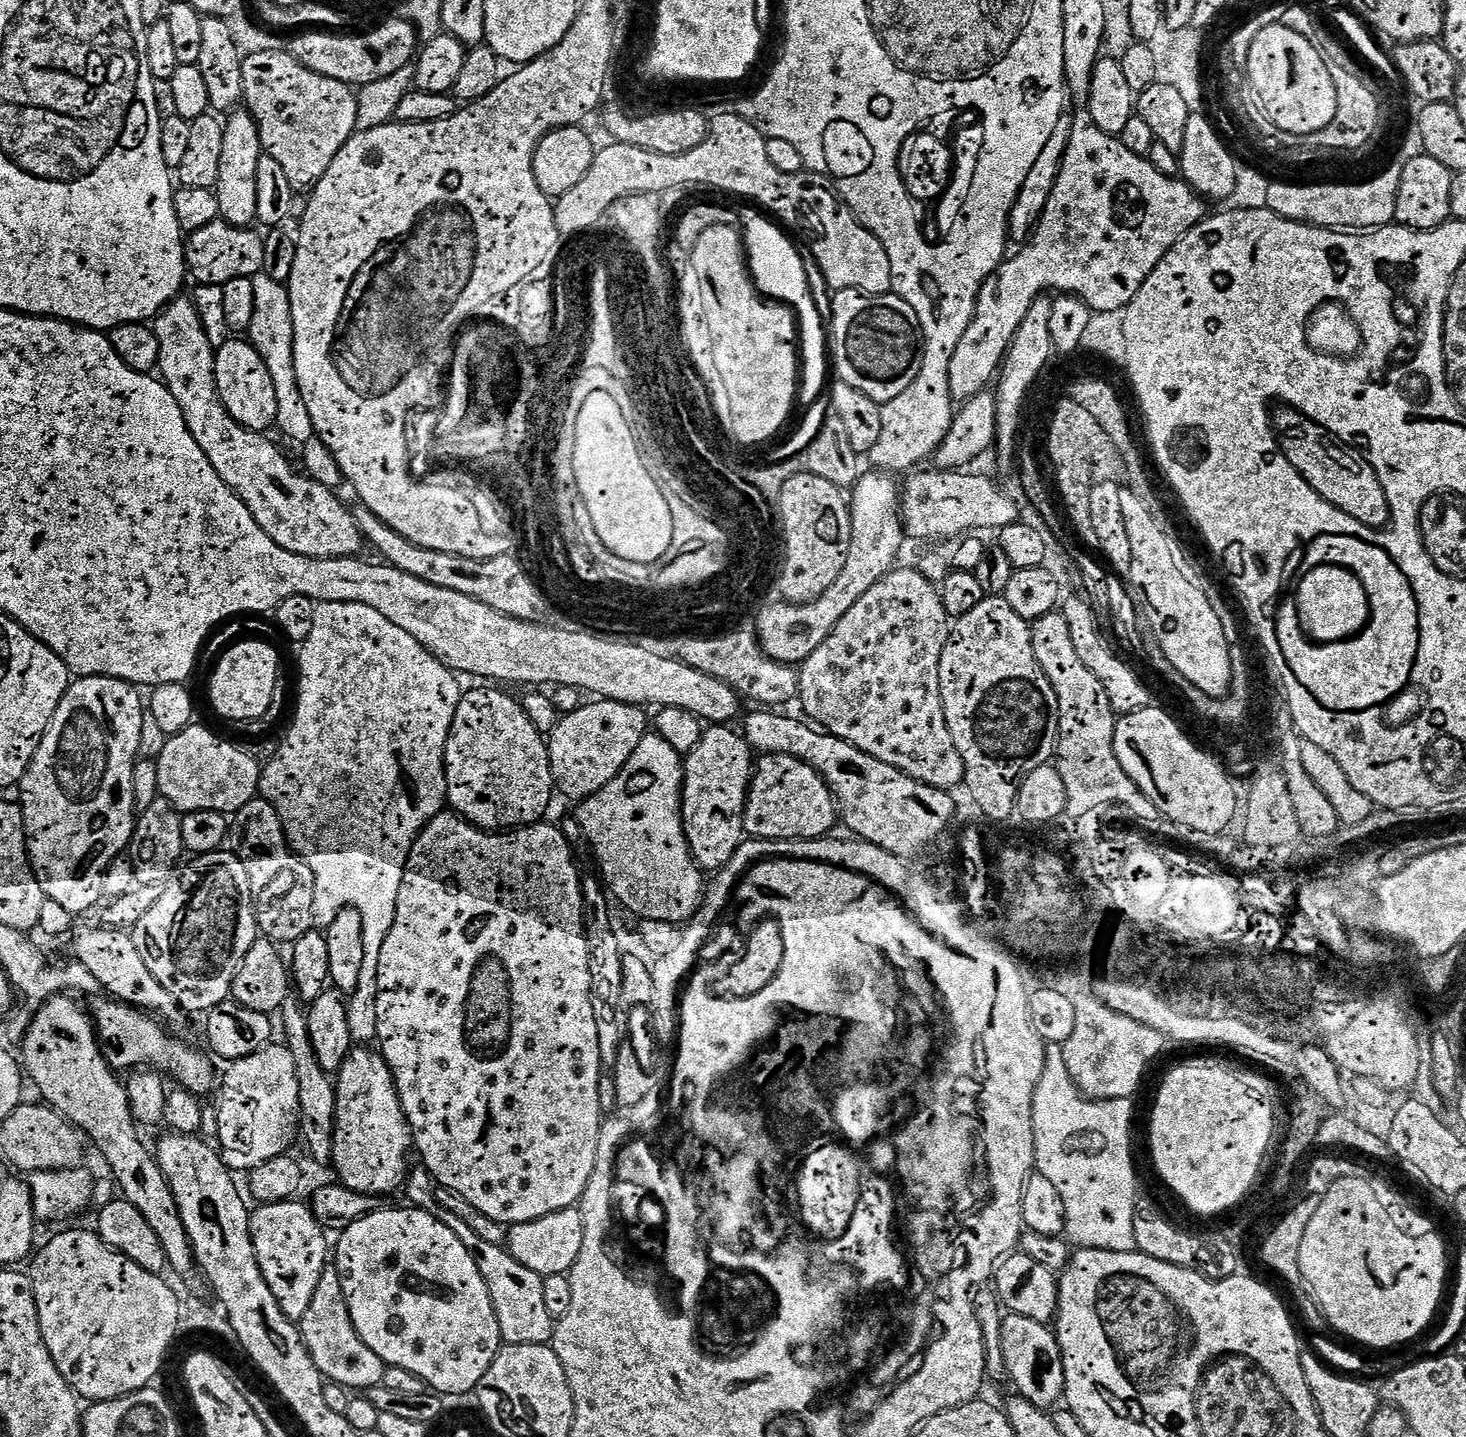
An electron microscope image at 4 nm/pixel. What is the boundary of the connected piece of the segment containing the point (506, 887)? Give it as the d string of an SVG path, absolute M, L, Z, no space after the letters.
M451 810L439 812L420 831L420 836L410 850L410 858L406 862L406 870L402 874L402 886L398 886L394 922L390 926L390 934L386 934L386 942L382 942L382 954L374 966L374 972L376 972L376 977L374 977L376 986L374 1040L376 1036L377 1042L380 1043L378 1051L388 1064L392 1077L396 1080L396 1093L412 1131L412 1143L415 1151L417 1153L420 1151L421 1161L419 1160L419 1163L427 1169L431 1179L437 1185L439 1185L438 1183L441 1184L439 1186L441 1189L454 1194L462 1194L462 1198L466 1198L466 1202L470 1202L470 1206L482 1210L482 1214L486 1214L486 1218L494 1218L494 1222L505 1226L537 1220L546 1214L560 1212L564 1208L575 1208L581 1203L588 1180L594 1176L592 1168L595 1169L597 1167L595 1152L602 1121L602 1111L600 1112L600 1024L596 1021L598 1008L594 1003L594 985L590 978L590 966L588 965L588 939L584 936L584 885L582 883L582 871L580 872L575 858L572 857L572 848L568 845L568 840L564 837L563 830L555 828L554 825L548 823L531 824L529 828L518 828L510 832L486 832L482 828L475 828L463 816L458 816Z

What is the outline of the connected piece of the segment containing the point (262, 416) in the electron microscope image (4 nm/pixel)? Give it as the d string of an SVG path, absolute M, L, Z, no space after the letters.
M230 338L216 349L216 365L214 366L218 394L234 422L238 422L251 432L269 431L276 422L278 414L278 394L274 394L274 381L270 378L270 370L266 370L266 362L262 362L262 354L244 338Z

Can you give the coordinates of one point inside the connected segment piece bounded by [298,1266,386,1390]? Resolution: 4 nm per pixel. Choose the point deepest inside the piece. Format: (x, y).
(335, 1347)

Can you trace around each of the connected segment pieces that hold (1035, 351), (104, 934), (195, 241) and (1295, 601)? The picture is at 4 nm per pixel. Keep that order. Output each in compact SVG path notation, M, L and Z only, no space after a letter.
M1045 294L1039 296L1030 306L1026 318L1022 318L1022 326L1018 326L1018 334L1008 347L1008 353L1004 356L1004 363L1000 366L998 379L994 384L996 394L996 439L994 441L994 453L1000 459L1000 464L1008 468L1016 460L1016 439L1020 436L1020 423L1024 420L1024 403L1036 384L1036 379L1044 372L1048 359L1054 356L1052 343L1050 342L1050 310L1053 297Z
M99 927L88 928L77 934L75 963L84 967L91 979L96 979L102 987L108 988L109 997L122 1004L130 1004L165 1021L182 1016L182 1009L174 997L160 985L154 974L150 974L150 970L146 970L146 962L142 962L142 954L138 954L138 946L134 946L131 935L124 930Z
M222 219L210 222L202 230L191 233L186 240L186 263L191 279L196 279L197 285L234 282L234 278L251 278L263 273L264 264L263 235L252 228L239 228L227 224Z
M1316 566L1314 570L1306 572L1306 580L1302 590L1292 588L1288 590L1286 598L1290 600L1288 606L1252 606L1252 608L1302 608L1302 610L1250 610L1258 616L1302 616L1306 626L1310 626L1312 634L1318 638L1338 638L1342 634L1352 632L1358 628L1366 616L1366 602L1360 584L1344 570L1334 566Z

